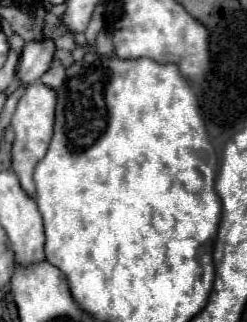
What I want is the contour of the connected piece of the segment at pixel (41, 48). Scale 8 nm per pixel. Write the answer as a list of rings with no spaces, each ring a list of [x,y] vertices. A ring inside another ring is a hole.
[[[53,39],[33,41],[33,43],[25,45],[23,55],[19,59],[19,67],[17,67],[17,77],[19,77],[21,85],[33,85],[41,79],[41,75],[51,65],[53,51],[55,51]]]

